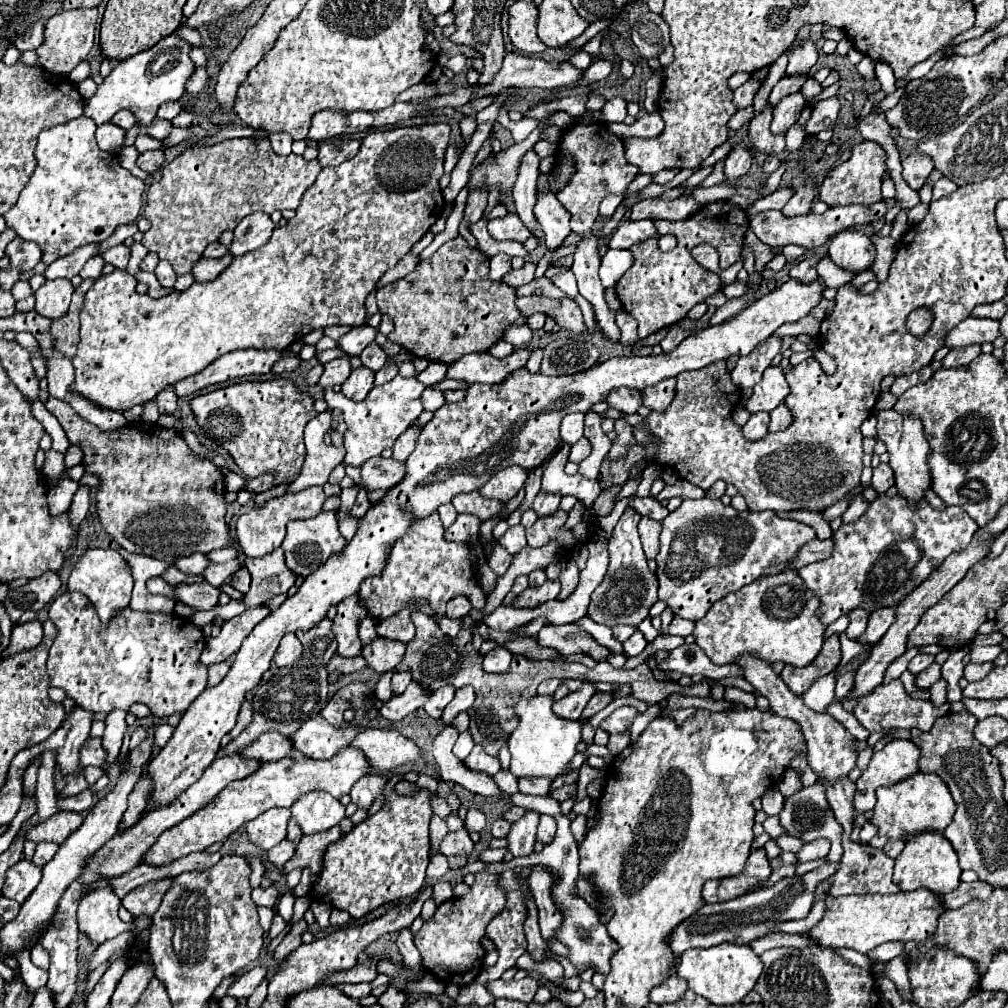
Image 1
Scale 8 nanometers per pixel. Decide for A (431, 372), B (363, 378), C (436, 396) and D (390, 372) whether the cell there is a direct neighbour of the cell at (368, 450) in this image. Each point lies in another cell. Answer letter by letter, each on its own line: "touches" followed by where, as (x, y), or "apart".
A: touches (420, 381)
B: touches (353, 399)
C: touches (421, 400)
D: touches (386, 381)

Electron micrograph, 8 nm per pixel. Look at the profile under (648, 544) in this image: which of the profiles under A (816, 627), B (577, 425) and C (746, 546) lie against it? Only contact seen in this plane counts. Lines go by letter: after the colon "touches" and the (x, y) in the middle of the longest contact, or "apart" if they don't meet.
A: apart
B: apart
C: touches (658, 540)

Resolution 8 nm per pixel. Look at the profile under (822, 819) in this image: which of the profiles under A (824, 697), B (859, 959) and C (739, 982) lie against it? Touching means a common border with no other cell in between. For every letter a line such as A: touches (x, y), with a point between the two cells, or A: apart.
A: apart
B: apart
C: apart

